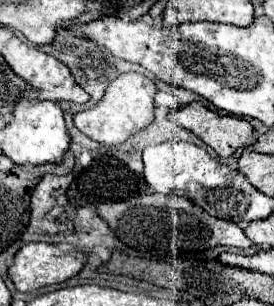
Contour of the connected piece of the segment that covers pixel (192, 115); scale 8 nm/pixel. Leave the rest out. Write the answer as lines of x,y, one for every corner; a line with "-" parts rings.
193,101
175,109
171,119
213,147
219,157
231,157
239,147
253,145
257,141
253,125
247,119
235,115
219,115
207,109
203,101

